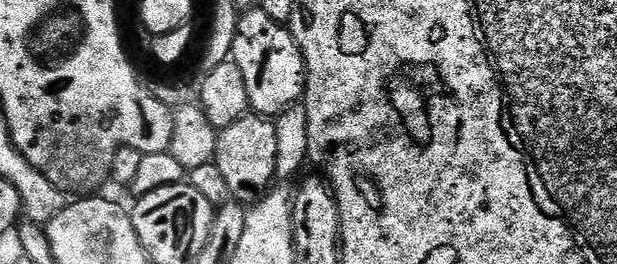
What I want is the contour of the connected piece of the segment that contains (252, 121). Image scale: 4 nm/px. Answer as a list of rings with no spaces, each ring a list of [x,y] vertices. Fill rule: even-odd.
[[[248,116],[219,131],[215,163],[229,184],[232,199],[240,204],[254,204],[263,198],[276,181],[277,128],[272,119]]]

